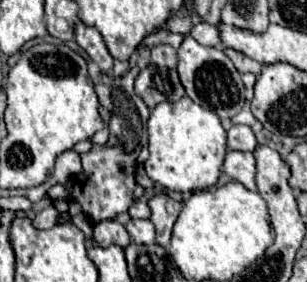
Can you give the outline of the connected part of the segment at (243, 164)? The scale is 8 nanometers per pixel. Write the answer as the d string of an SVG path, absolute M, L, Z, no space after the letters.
M229 150L227 156L225 156L225 162L223 162L223 172L241 182L245 188L249 190L255 190L255 154L253 152L235 152L235 150Z

